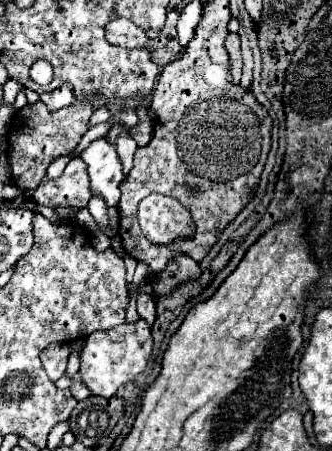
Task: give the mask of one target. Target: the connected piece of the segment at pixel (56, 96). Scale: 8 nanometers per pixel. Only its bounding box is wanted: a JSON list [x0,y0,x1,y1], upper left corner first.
[41,85,73,111]

